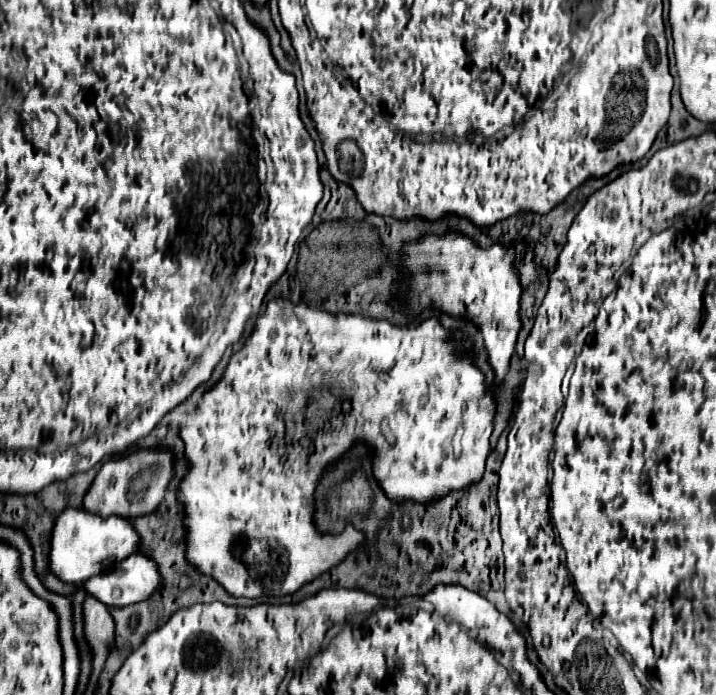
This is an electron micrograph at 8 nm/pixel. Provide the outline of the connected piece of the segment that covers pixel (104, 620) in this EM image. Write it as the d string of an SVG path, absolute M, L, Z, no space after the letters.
M93 597L83 601L83 633L93 651L93 669L89 679L97 679L107 659L107 649L113 645L113 619L103 603Z

